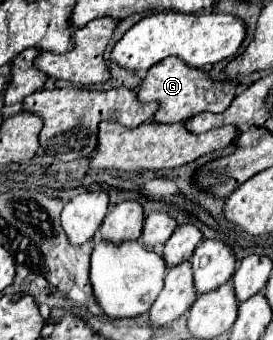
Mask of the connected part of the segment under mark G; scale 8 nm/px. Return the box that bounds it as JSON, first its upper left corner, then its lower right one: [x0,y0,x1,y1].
[137,57,237,123]

